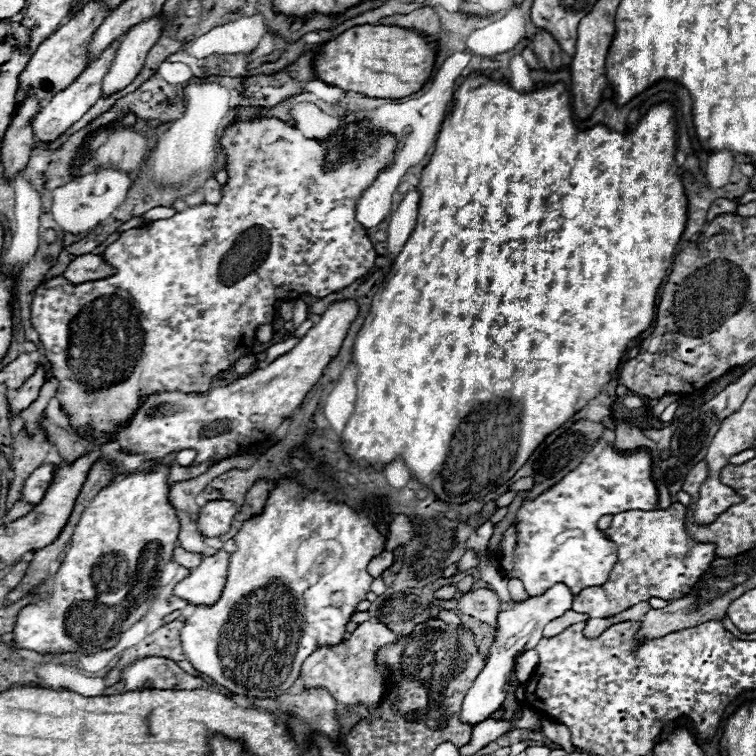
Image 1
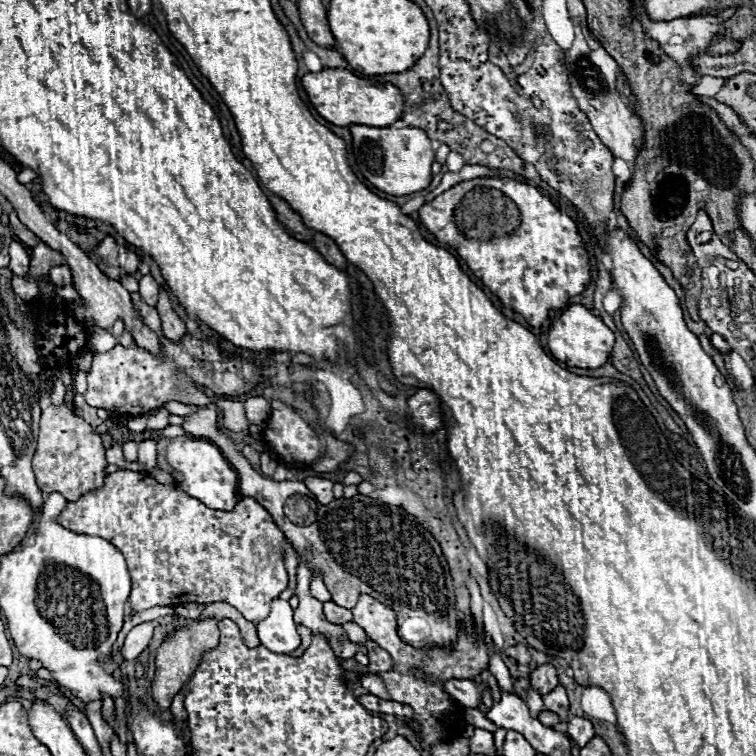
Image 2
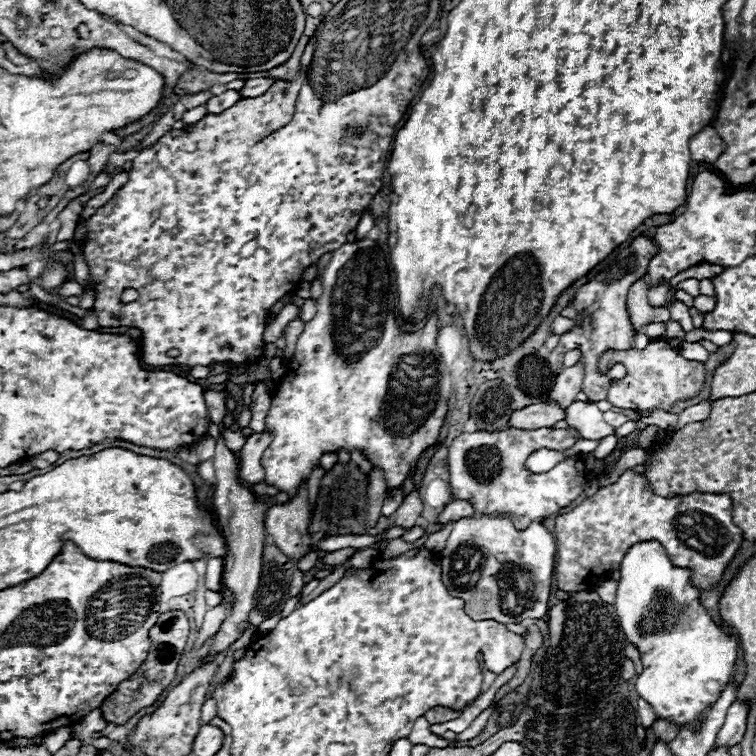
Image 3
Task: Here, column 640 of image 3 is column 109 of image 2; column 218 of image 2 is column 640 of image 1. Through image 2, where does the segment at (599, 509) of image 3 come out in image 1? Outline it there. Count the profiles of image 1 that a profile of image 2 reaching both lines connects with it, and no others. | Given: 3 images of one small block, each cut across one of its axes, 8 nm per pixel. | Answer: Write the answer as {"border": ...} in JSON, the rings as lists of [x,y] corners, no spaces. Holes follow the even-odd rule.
{"border":[[[674,502],[666,510],[628,510],[612,516],[612,526],[606,534],[618,546],[618,564],[610,572],[606,584],[580,592],[572,608],[590,618],[612,618],[650,598],[676,600],[686,596],[714,560],[716,544],[690,540],[684,528],[684,514],[686,508],[680,502]]]}

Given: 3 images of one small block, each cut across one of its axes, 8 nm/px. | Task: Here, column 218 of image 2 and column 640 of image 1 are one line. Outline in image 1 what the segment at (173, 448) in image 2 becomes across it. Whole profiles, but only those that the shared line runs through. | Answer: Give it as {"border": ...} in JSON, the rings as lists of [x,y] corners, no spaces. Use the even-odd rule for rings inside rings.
{"border":[[[598,440],[592,452],[582,460],[582,464],[568,472],[562,482],[552,486],[548,492],[540,494],[532,502],[524,502],[516,514],[516,524],[512,524],[502,538],[500,566],[506,578],[518,578],[530,596],[540,596],[554,584],[562,582],[572,594],[580,594],[584,588],[602,586],[614,564],[618,562],[618,548],[606,534],[598,528],[598,520],[606,514],[614,516],[622,510],[654,510],[658,504],[658,490],[652,482],[652,458],[646,450],[638,452],[618,452],[606,440]]]}

